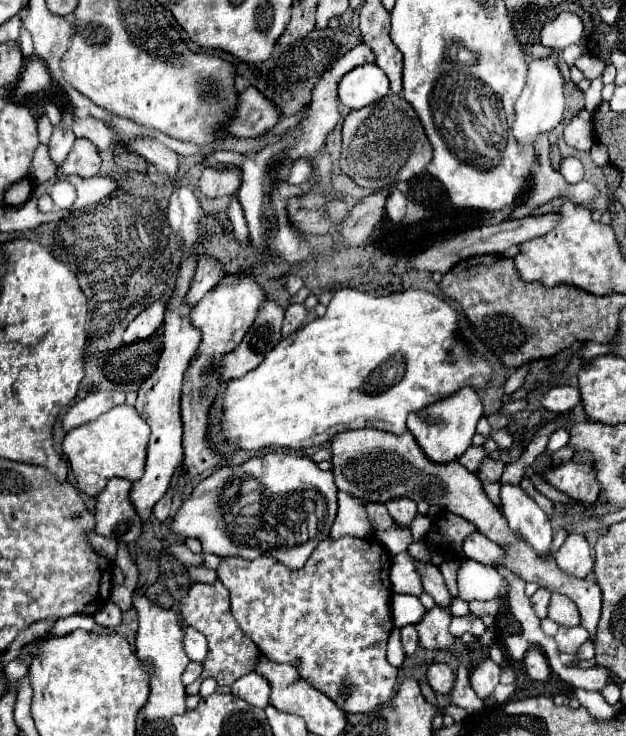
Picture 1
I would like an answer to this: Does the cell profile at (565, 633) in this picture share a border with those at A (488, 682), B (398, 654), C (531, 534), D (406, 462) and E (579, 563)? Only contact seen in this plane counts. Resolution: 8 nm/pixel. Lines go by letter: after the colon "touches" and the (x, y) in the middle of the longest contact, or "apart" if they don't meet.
A: apart
B: apart
C: apart
D: touches (586, 630)
E: apart

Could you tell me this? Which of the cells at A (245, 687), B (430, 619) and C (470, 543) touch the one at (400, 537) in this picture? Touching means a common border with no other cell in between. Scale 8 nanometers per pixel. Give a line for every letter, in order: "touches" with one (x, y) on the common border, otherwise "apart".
A: apart
B: apart
C: apart

